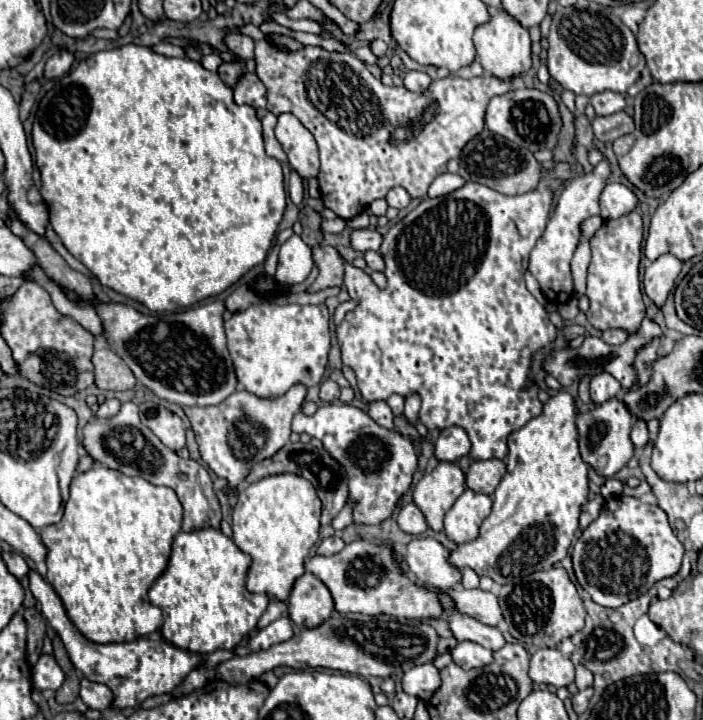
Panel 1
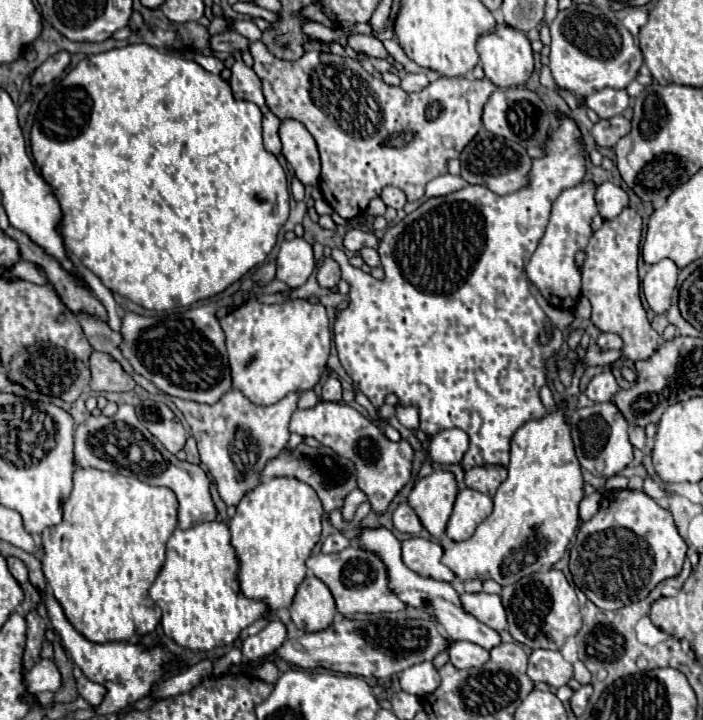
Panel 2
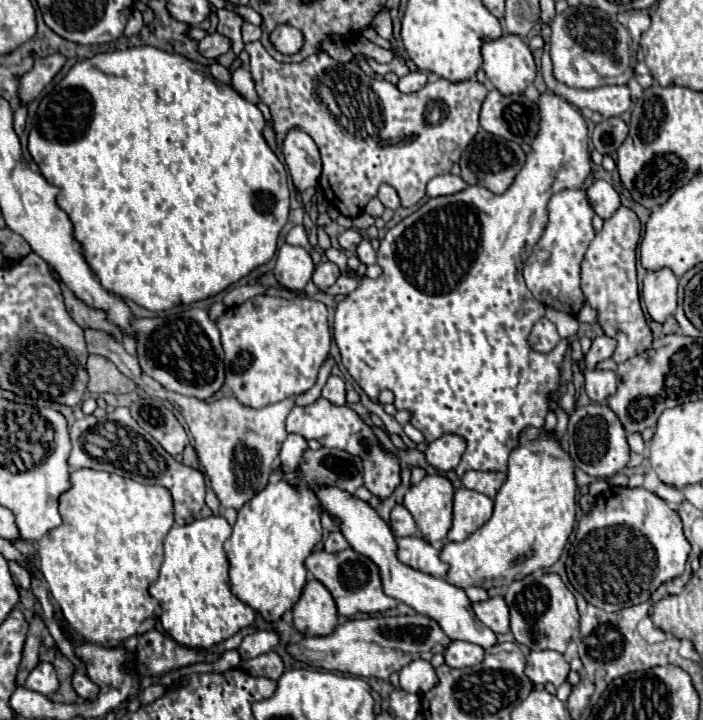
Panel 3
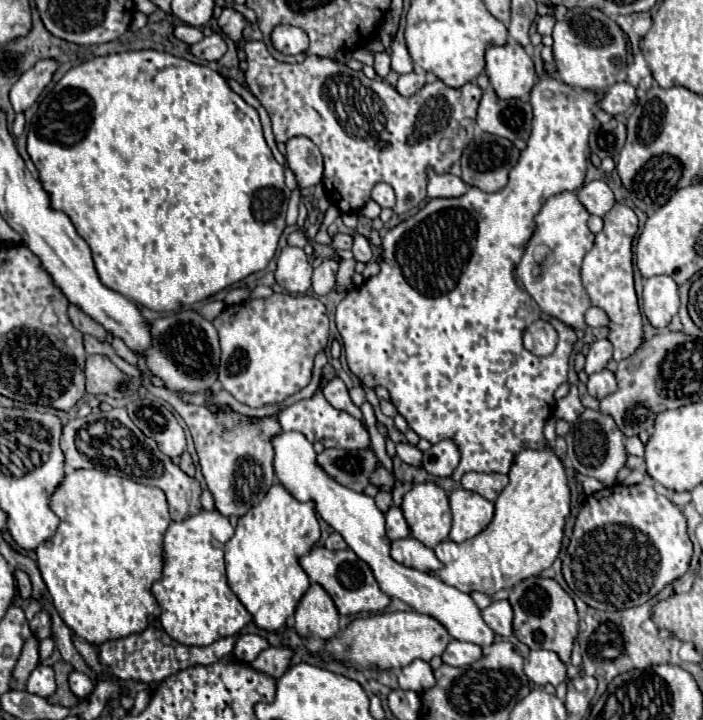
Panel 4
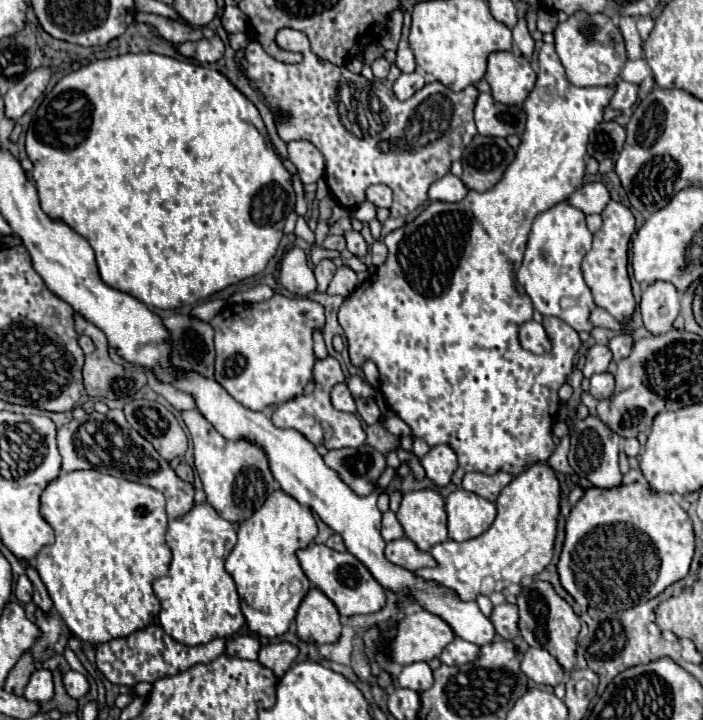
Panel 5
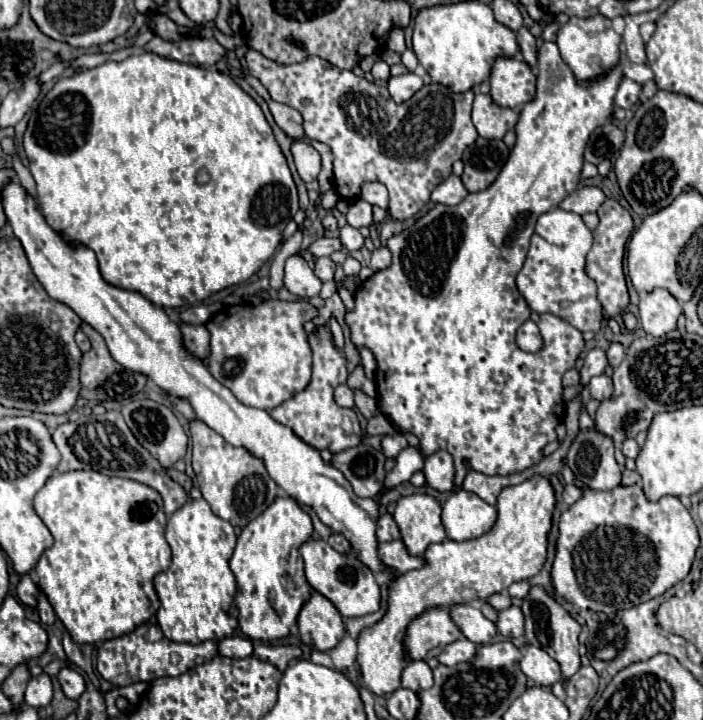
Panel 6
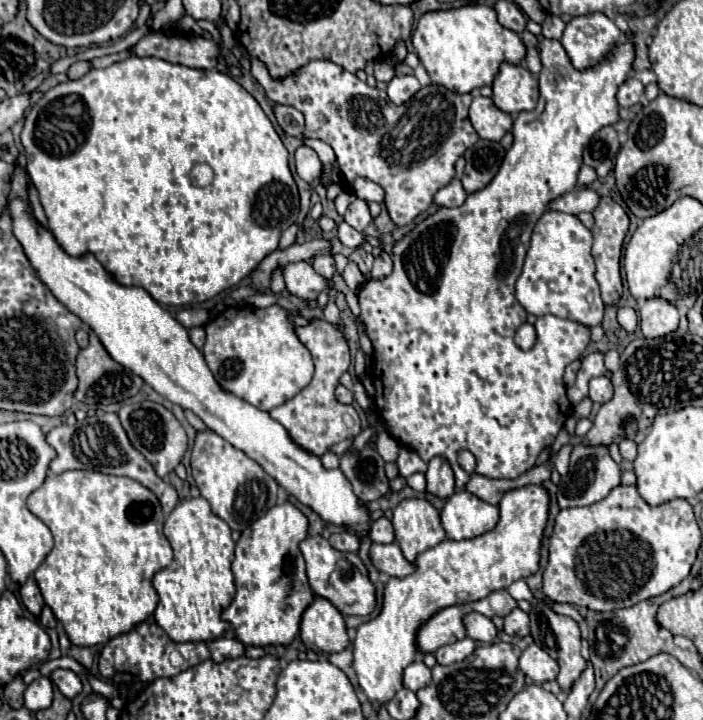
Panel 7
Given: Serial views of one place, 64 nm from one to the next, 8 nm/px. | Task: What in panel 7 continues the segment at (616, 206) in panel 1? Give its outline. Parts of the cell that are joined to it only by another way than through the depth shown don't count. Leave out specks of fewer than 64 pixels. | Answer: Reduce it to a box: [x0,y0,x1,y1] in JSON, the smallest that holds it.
[550,188,600,214]

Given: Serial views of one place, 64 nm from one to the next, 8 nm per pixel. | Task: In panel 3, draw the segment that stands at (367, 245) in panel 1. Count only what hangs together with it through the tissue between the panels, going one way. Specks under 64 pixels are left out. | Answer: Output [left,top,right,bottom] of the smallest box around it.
[338,228,364,252]

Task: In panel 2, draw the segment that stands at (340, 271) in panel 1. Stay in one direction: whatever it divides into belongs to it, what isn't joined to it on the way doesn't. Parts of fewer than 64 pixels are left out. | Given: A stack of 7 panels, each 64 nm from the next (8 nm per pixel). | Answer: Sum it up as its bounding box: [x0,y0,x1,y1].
[316,248,340,288]

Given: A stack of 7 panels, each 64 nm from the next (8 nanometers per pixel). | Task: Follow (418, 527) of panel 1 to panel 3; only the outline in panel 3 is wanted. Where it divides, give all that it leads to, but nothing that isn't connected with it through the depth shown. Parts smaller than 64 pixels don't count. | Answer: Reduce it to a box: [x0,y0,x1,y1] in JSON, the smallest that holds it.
[390,504,418,536]

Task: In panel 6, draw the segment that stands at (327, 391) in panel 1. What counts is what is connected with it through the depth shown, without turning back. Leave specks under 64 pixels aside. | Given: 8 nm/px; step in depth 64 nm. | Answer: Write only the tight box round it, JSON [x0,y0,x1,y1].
[334,384,354,408]

